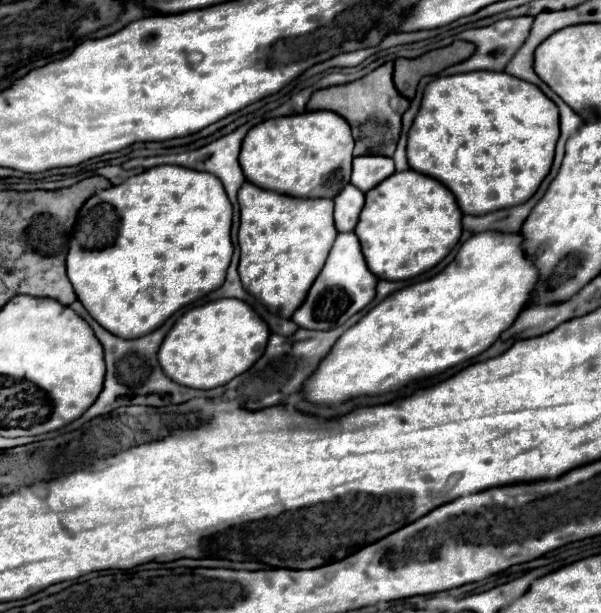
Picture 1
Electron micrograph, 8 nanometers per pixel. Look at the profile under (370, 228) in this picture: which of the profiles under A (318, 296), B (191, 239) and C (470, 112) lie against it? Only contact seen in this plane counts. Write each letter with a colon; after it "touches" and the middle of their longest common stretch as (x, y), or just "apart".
A: touches (364, 257)
B: apart
C: touches (442, 184)

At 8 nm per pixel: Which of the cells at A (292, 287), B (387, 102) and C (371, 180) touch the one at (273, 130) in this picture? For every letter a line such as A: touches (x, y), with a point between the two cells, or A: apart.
A: touches (286, 193)
B: touches (331, 111)
C: touches (351, 171)

